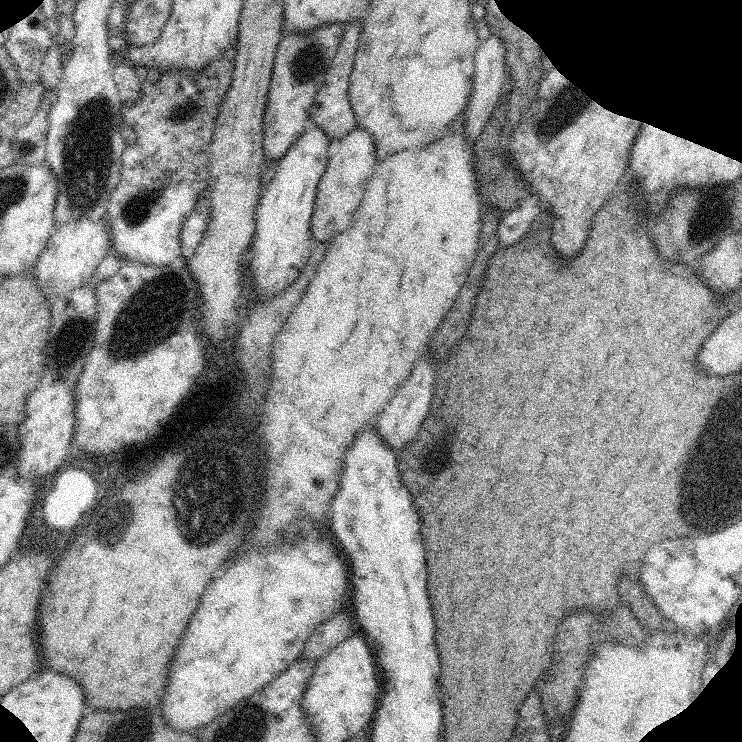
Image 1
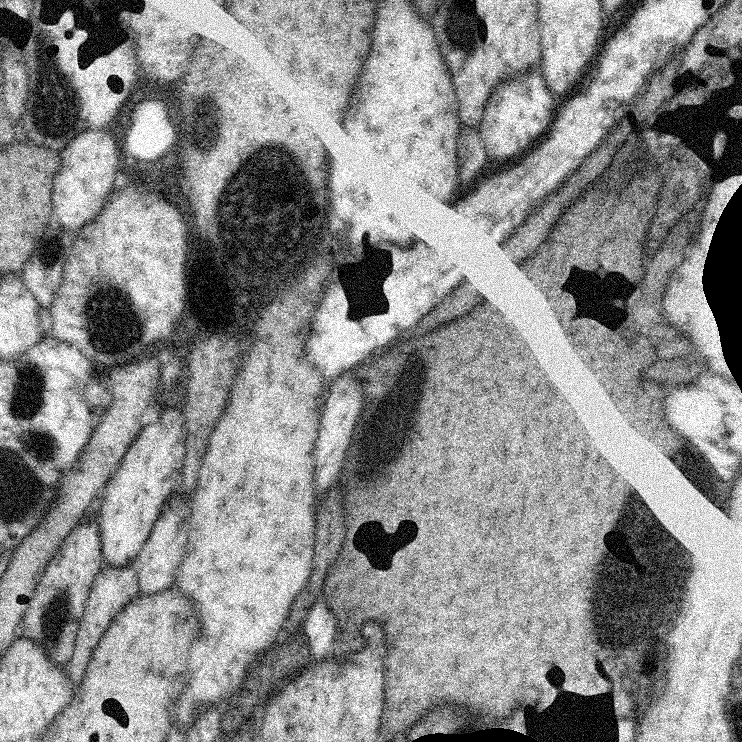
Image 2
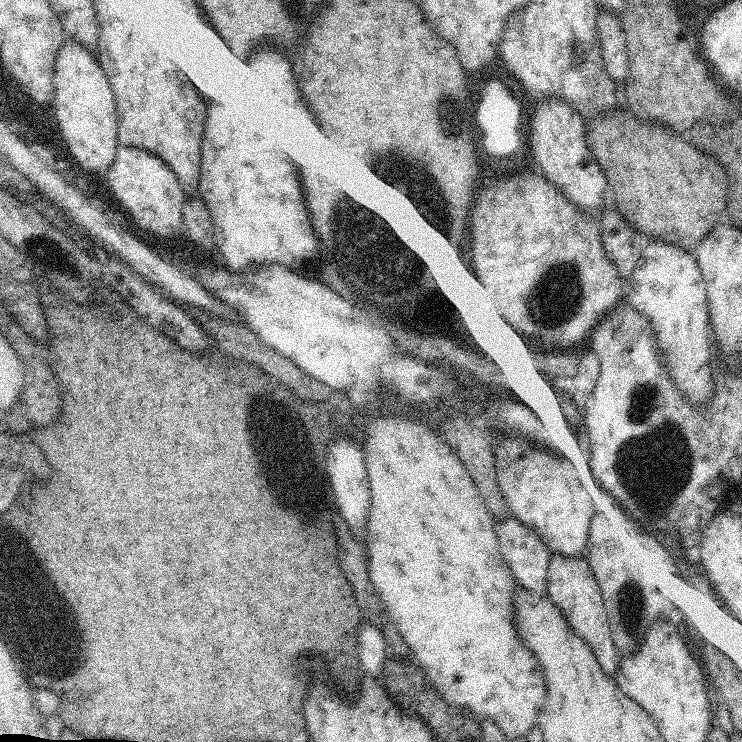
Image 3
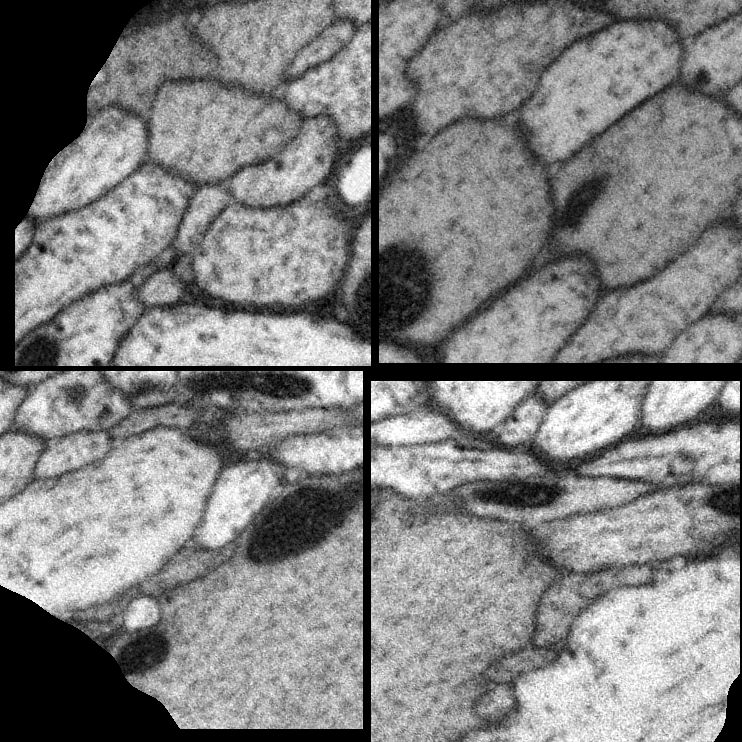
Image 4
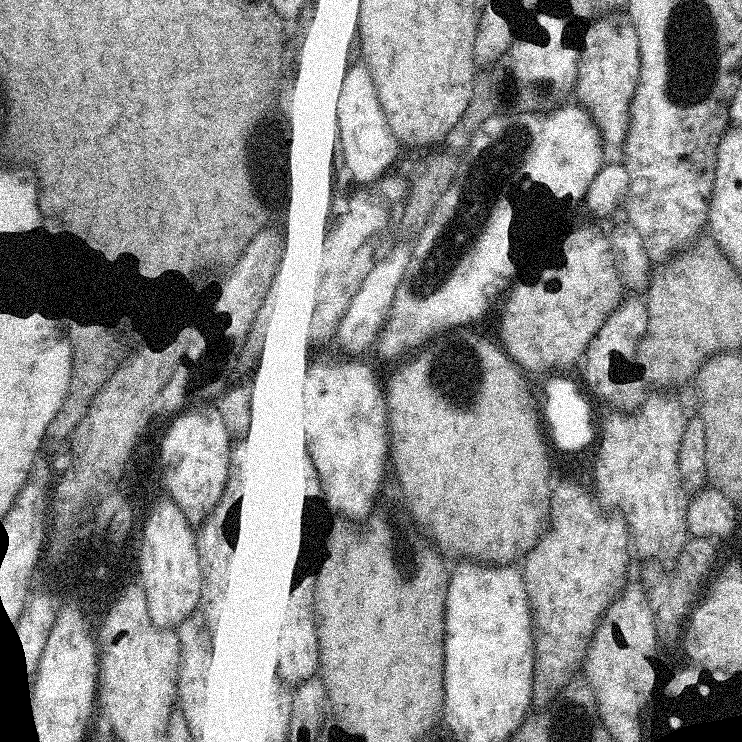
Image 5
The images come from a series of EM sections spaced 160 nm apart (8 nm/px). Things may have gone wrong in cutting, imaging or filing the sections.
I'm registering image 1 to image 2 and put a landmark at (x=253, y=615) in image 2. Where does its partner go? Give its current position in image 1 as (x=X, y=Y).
(x=470, y=160)

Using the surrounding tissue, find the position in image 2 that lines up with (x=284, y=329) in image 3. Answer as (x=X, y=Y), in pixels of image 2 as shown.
(x=369, y=333)

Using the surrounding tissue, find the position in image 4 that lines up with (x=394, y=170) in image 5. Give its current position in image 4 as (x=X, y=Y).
(x=223, y=469)

